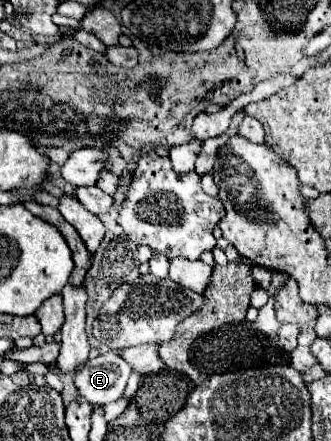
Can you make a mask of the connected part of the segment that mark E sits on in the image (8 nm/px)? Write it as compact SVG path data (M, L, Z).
M114 351L88 359L74 375L74 385L94 405L104 405L120 399L132 369Z

